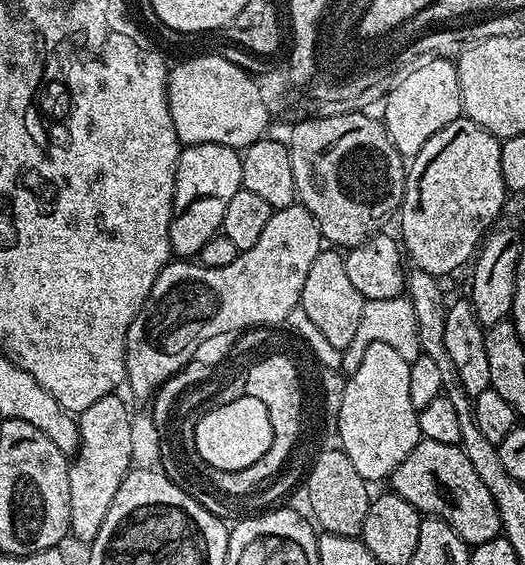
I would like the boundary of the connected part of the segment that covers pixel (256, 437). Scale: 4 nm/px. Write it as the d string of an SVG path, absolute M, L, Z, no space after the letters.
M238 394L238 399L229 397L224 405L219 409L212 410L207 416L204 416L199 425L195 428L195 446L199 451L199 456L207 461L208 465L213 465L220 471L238 471L247 469L247 465L255 465L267 449L271 449L271 417L269 416L269 407L259 401L257 395Z

